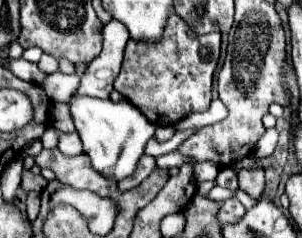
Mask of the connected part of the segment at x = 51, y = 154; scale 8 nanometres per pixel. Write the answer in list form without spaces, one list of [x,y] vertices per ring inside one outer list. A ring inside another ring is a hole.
[[[57,147],[55,149],[43,149],[37,157],[35,157],[35,165],[49,167],[51,171],[57,173],[57,179],[63,181],[65,185],[71,187],[79,187],[79,189],[115,189],[117,191],[117,183],[113,179],[105,179],[103,175],[97,175],[97,171],[93,171],[89,157],[77,155],[77,157],[65,157]]]

